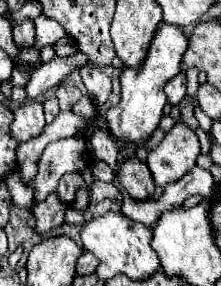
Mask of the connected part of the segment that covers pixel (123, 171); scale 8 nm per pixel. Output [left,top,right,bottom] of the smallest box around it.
[118,155,154,201]

